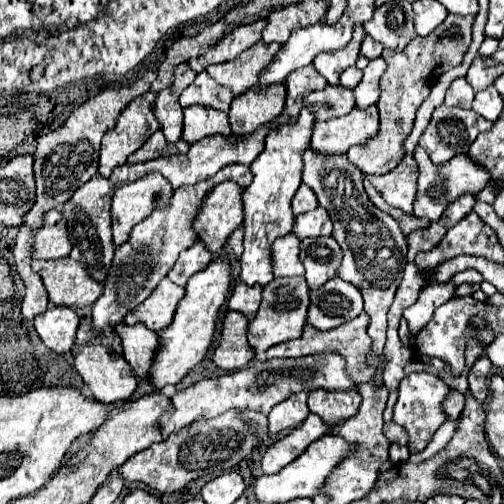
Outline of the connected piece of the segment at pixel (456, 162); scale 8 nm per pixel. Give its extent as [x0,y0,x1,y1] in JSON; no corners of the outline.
[413,146,491,222]

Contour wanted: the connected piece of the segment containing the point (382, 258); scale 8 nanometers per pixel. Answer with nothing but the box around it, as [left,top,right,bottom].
[303,150,407,366]

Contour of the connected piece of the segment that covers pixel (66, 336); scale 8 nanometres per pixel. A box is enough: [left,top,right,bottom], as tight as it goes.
[33,306,79,354]

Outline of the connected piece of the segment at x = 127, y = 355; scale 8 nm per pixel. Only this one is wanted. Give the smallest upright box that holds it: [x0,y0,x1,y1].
[115,322,159,378]

